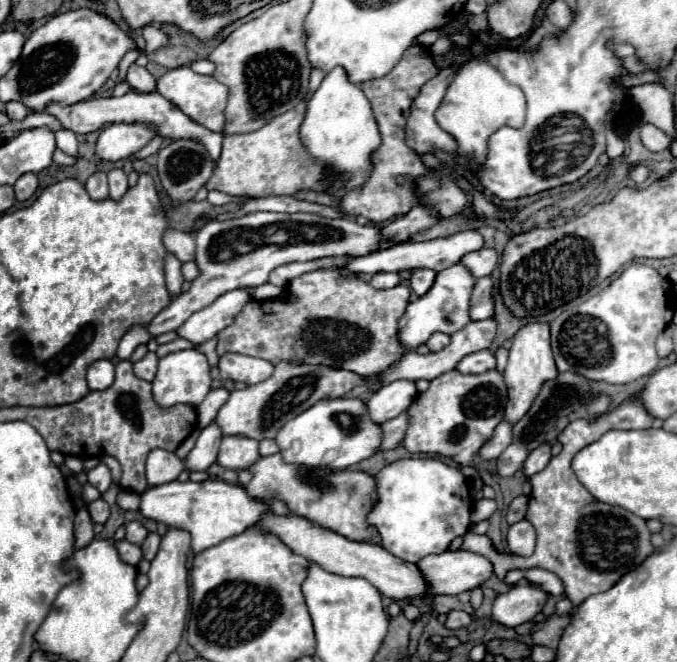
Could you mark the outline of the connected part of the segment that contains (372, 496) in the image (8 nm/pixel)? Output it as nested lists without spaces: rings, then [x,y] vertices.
[[[281,453],[259,457],[259,461],[249,467],[249,471],[253,473],[253,485],[245,487],[245,491],[251,497],[257,499],[277,497],[285,501],[295,515],[305,517],[319,527],[331,529],[351,541],[359,541],[359,543],[365,541],[375,545],[381,543],[379,531],[367,523],[367,515],[371,513],[371,509],[379,499],[377,483],[373,475],[363,471],[349,471],[349,469],[331,471],[327,467],[309,469],[303,465],[291,465],[283,461]]]

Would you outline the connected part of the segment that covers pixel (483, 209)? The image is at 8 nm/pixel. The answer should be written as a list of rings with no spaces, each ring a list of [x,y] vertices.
[[[475,193],[475,203],[473,203],[473,211],[479,215],[479,217],[489,217],[489,219],[495,219],[499,217],[497,213],[497,207],[483,195],[483,193]]]

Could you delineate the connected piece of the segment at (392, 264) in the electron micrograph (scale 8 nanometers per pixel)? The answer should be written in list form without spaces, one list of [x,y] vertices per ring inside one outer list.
[[[467,229],[467,231],[459,231],[453,233],[449,237],[437,237],[431,241],[421,241],[421,243],[397,243],[391,245],[383,251],[373,251],[371,255],[365,255],[363,259],[351,259],[345,267],[345,271],[349,273],[379,273],[379,271],[415,271],[415,269],[433,269],[433,271],[443,271],[455,263],[459,263],[459,259],[471,251],[477,251],[483,247],[483,235],[477,229]]]

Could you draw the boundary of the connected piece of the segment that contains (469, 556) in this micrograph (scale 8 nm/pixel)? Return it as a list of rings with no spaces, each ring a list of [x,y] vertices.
[[[471,551],[427,555],[417,565],[433,595],[459,595],[471,591],[493,575],[493,563]]]

